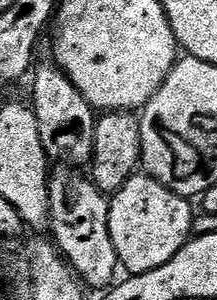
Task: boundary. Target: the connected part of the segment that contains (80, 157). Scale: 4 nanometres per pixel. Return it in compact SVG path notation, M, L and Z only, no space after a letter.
M48 62L49 64L41 64L38 63L36 65L35 71L32 73L33 76L33 101L31 101L31 107L35 114L35 118L38 119L38 128L39 128L39 138L42 139L43 150L46 151L48 159L50 161L55 162L58 160L58 165L61 166L77 166L73 164L85 164L88 165L93 158L93 143L95 142L95 126L97 125L97 116L95 115L95 110L92 106L87 102L87 98L83 98L81 94L79 94L79 90L67 77L65 76L65 72L63 69L57 67L56 63Z

